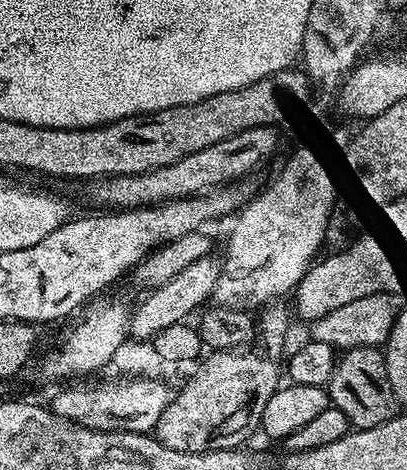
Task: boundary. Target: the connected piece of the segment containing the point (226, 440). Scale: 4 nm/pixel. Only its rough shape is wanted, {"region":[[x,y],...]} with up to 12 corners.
{"region":[[288,318],[213,351],[154,429],[179,452],[239,448],[279,383]]}

